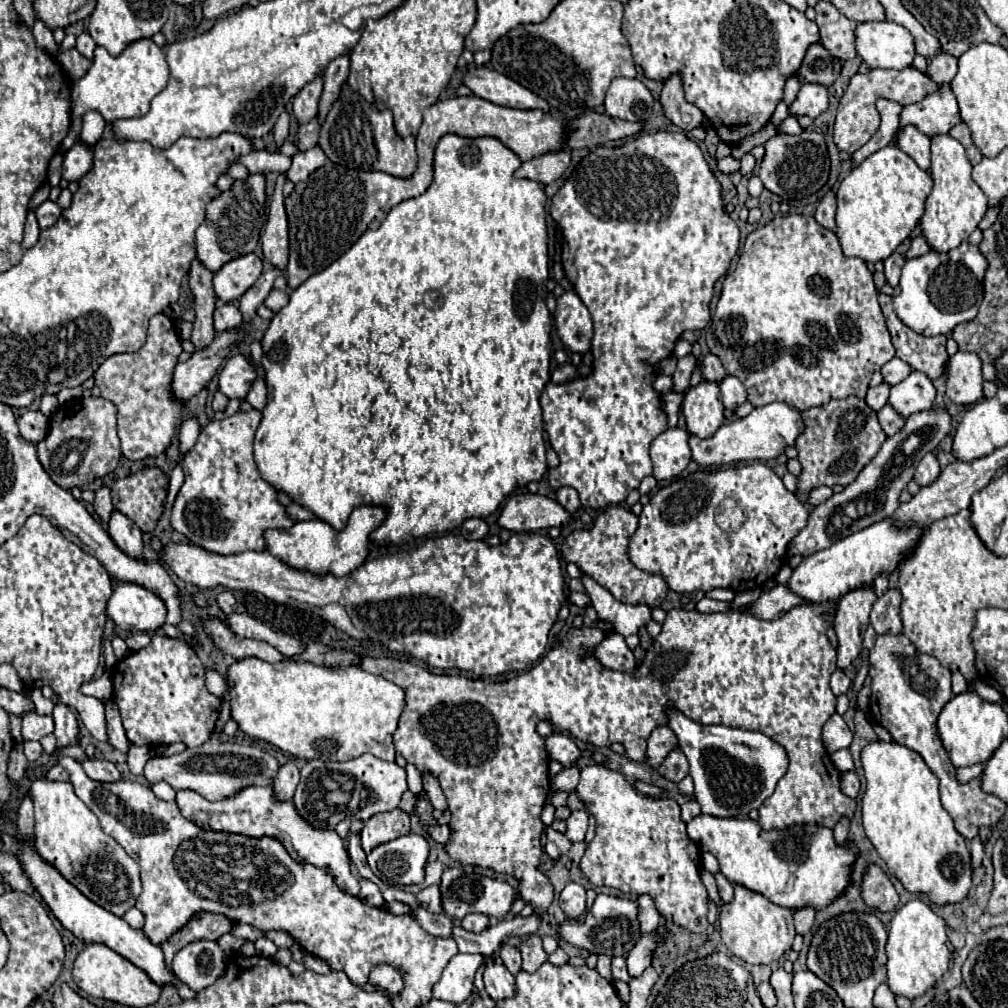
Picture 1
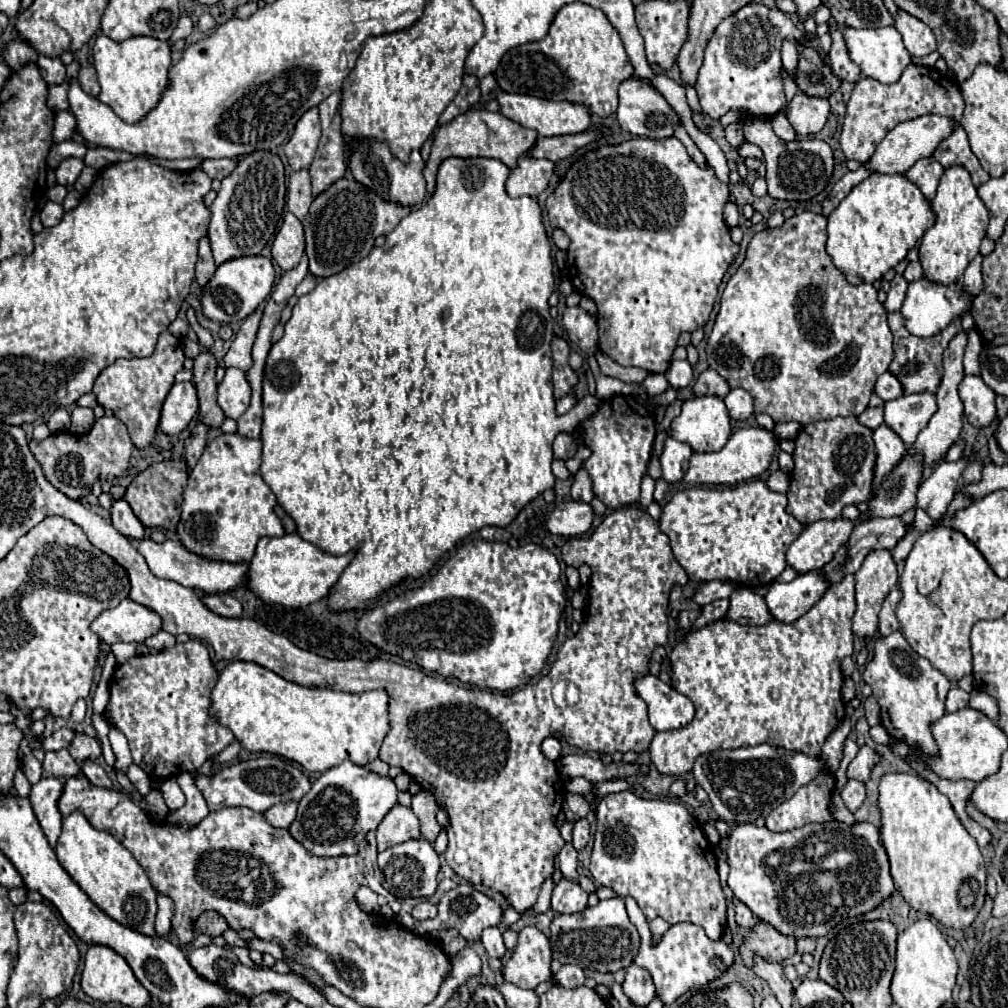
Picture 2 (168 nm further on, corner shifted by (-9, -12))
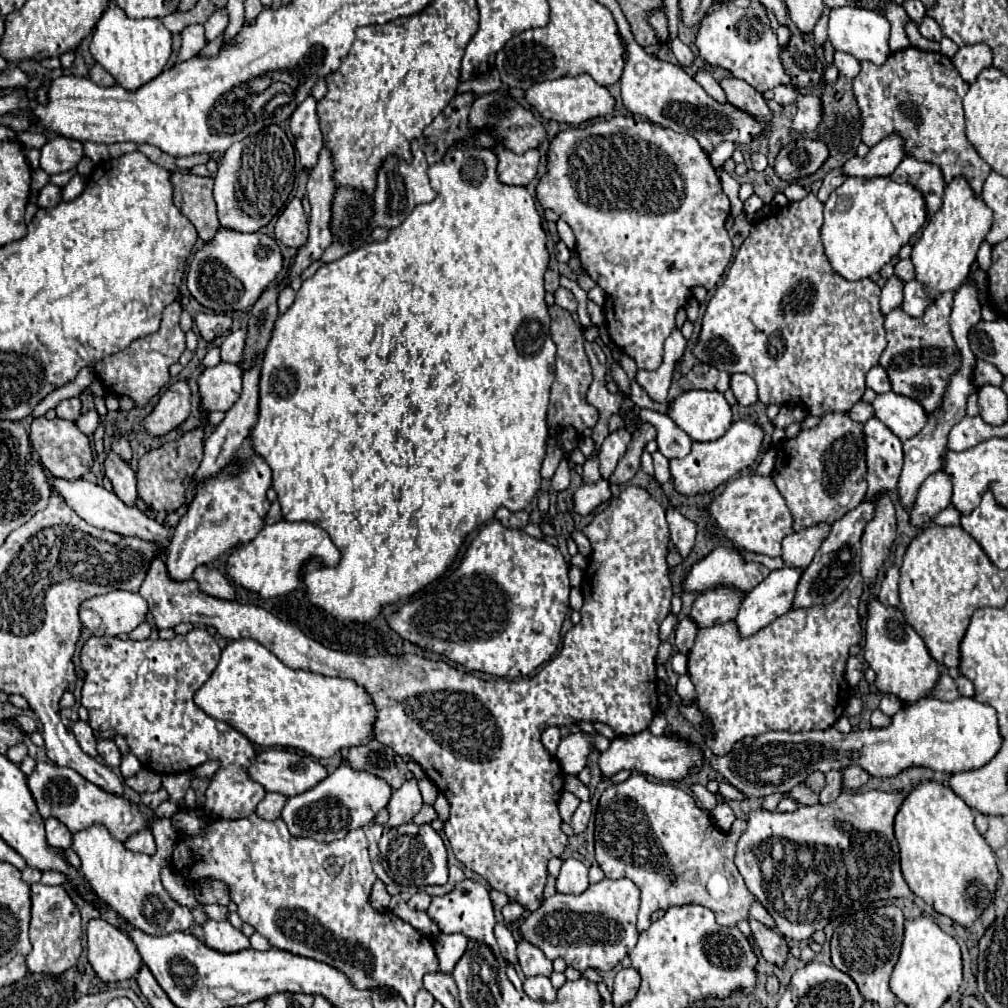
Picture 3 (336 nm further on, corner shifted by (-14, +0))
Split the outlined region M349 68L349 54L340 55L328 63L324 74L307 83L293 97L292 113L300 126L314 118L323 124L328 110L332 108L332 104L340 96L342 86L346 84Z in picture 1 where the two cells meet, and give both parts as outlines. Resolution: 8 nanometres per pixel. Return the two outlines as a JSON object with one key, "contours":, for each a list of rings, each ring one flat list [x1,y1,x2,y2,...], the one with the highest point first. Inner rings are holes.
{"contours":[[[349,54,340,55,328,63,323,74,323,90,318,104,318,121,323,124,328,110,340,96,342,86,346,84,350,68]],[[320,74,293,97,292,113,300,126,310,122,311,119,317,118,322,90,323,74]]]}

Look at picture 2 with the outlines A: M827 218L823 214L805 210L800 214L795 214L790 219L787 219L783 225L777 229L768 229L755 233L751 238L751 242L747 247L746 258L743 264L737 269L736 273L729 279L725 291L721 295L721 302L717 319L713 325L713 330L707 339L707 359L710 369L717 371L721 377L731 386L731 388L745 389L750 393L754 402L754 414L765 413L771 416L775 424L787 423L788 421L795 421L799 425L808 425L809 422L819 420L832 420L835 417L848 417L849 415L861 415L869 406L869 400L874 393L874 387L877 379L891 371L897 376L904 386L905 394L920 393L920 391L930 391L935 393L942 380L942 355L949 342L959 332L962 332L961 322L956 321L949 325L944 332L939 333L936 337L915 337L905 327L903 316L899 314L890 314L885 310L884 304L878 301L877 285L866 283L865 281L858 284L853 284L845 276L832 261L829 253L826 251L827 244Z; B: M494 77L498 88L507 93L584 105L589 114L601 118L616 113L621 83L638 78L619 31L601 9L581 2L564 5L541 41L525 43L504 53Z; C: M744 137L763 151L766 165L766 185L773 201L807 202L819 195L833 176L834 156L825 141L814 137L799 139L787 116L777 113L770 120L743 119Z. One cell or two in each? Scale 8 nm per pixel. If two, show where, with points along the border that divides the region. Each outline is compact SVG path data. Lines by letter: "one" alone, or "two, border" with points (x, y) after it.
A: two, border (890, 314), (886, 319), (888, 329), (892, 335), (894, 357), (888, 366), (889, 370)
B: one
C: two, border (770, 120), (772, 130), (780, 138), (787, 141), (798, 139)

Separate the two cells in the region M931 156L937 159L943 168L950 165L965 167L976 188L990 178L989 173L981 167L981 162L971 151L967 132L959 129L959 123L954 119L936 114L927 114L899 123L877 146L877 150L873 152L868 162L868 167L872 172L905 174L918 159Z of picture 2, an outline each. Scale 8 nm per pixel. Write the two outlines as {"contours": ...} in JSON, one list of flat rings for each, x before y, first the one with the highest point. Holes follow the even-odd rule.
{"contours":[[[927,114,899,123,877,146,877,150,868,162,869,170,879,173,905,174,918,159,931,157,941,141,947,139,953,131,959,129,959,123,950,117]],[[957,129,953,131,947,139,941,141,932,156,941,163,943,168,950,165,965,167,969,171,976,188,979,188,990,178,989,173,981,167,981,162,971,151,969,137,965,130]]]}

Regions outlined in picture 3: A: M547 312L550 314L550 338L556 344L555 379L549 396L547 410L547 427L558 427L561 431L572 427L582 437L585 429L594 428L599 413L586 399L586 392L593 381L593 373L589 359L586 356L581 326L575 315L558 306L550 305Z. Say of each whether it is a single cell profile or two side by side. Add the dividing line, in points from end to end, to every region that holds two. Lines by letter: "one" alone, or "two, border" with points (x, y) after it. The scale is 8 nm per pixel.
A: one

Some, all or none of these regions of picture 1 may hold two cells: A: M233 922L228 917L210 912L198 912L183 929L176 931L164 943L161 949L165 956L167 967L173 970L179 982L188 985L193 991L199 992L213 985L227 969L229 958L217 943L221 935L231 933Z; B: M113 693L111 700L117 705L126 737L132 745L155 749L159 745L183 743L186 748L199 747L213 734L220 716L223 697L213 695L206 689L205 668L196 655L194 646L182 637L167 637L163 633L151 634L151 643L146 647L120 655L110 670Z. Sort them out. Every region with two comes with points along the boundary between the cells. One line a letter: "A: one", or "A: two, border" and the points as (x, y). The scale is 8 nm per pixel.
A: two, border (215, 941), (199, 939), (185, 944), (173, 956), (170, 962), (171, 967)
B: one

